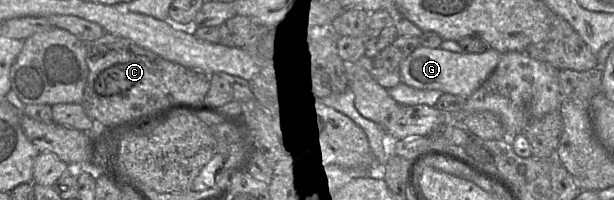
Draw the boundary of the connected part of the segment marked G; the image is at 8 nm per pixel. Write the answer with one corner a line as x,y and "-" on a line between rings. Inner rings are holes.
419,47
401,64
398,70
402,82
420,90
439,90
464,98
471,96
498,66
501,54
489,49
480,54
453,53
440,48

